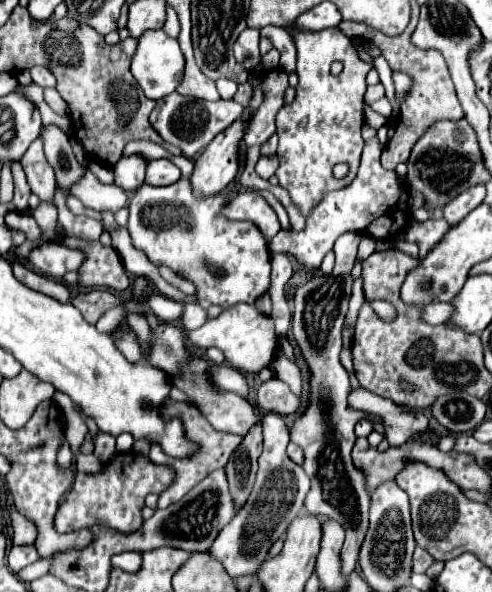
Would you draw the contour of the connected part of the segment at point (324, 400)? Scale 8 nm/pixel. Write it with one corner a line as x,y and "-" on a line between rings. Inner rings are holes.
347,232
345,236
341,236
335,242
335,248
333,248
333,252
337,256
333,272
329,276
321,274
319,280
309,280
305,286
297,288
295,298
293,298
293,304
295,304
295,308
293,308
293,336
295,336
295,340
297,340
297,344
303,352
303,358
307,360
307,364
313,372
313,378
311,378
311,396
309,396
311,404
309,404
307,412
301,418
295,420
295,424
291,428
291,442
299,444
303,448
303,454
305,454
303,468
305,468
307,476
311,478
311,490
305,498
307,512
315,514
319,518
333,518
345,528
347,536
345,536
345,544
341,548
341,574
343,576
347,576
357,566
359,550
361,550
367,526
369,526
369,494
365,492
365,476
361,478
361,470
357,470
351,462
351,448
357,440
353,428
355,428
357,420
373,420
373,422
379,422
379,424
383,422
377,414
361,412
361,410
355,410
355,408
349,406
349,402
347,402
347,396
349,396
349,390
351,390
349,374
339,362
341,328
343,328
343,320
345,320
345,314
347,314
347,304
349,304
349,298
351,298
351,286
353,286
351,268
355,264
355,254
357,254
359,240
361,240
361,236
357,236
355,232

